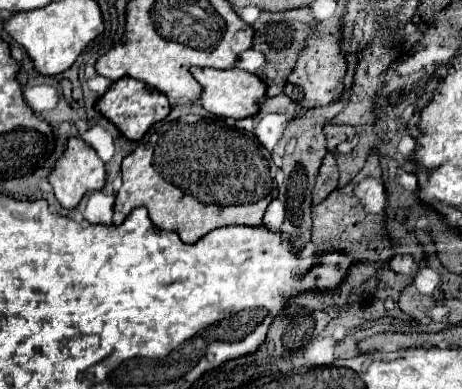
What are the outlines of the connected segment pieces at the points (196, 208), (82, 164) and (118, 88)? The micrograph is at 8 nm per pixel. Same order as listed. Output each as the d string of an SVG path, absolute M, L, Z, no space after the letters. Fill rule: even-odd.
M186 115L170 123L158 123L148 141L138 145L122 161L122 187L116 195L114 225L120 225L128 213L136 207L146 207L150 219L160 229L178 231L184 243L196 243L206 233L226 225L262 225L272 193L276 191L276 165L270 153L256 141L236 127L226 125L220 117Z
M72 137L68 139L68 147L48 181L60 205L76 209L84 193L100 191L106 185L106 167L94 147Z
M124 77L124 79L118 79L116 83L112 83L108 93L104 93L98 99L96 109L104 117L108 117L120 129L120 133L124 137L128 137L132 141L140 141L152 125L162 121L170 113L170 103L168 103L168 97L164 93L160 93L158 89L152 89L144 81Z

